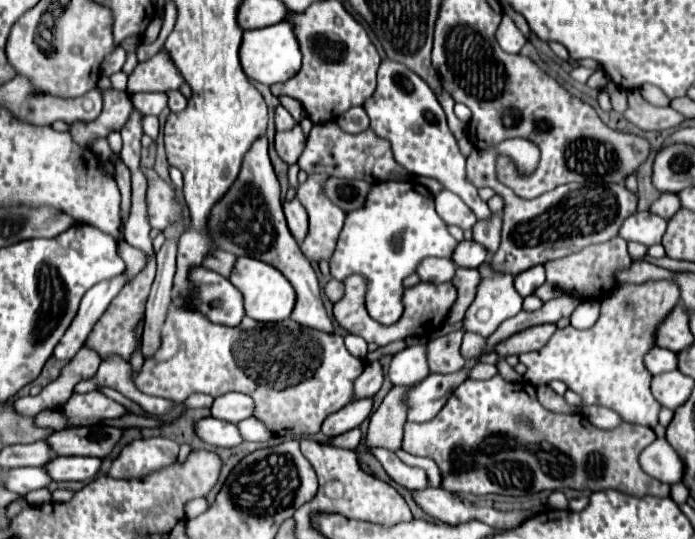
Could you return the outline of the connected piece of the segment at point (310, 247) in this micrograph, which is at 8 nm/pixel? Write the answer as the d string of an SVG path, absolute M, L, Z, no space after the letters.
M310 174L308 180L298 186L296 194L310 216L310 232L300 248L308 260L316 262L322 258L330 260L346 218L346 212L322 194L320 186L326 178L326 174Z

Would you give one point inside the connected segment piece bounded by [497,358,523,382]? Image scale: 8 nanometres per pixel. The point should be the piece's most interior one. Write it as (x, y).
(505, 370)

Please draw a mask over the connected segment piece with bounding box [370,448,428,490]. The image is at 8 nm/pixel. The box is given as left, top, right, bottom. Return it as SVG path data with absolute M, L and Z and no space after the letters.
M370 448L370 452L376 456L376 460L382 464L386 474L400 486L408 490L422 490L428 486L426 472L422 468L410 468L392 450L386 448Z

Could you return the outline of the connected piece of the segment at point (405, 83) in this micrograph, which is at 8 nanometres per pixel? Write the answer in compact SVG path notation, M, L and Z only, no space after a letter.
M386 58L378 70L378 86L374 96L370 96L362 108L370 118L370 128L380 138L390 140L398 164L416 176L440 180L446 190L456 192L466 202L478 220L488 220L492 216L488 204L480 200L478 190L466 180L466 158L460 154L458 144L448 130L442 106L438 104L430 86L418 74L414 74L404 64Z

